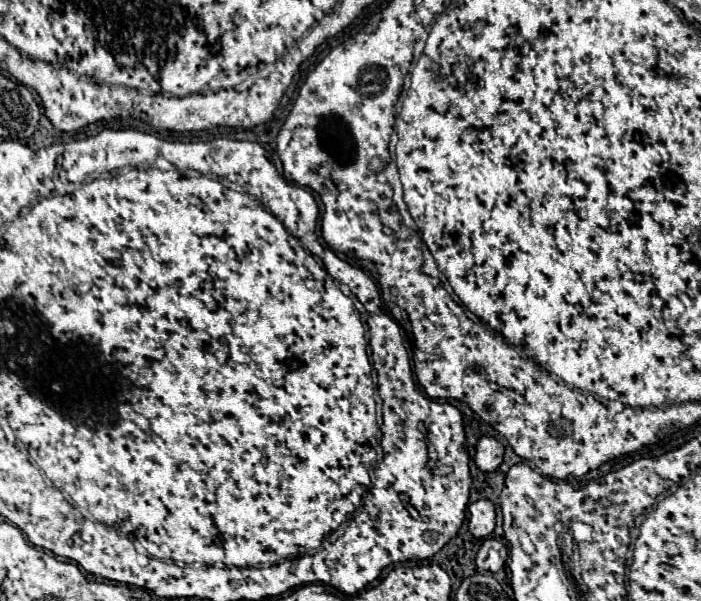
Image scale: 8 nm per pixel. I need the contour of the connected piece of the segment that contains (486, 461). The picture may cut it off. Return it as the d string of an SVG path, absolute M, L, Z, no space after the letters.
M482 437L476 443L476 457L474 463L478 465L480 471L496 471L502 463L504 457L504 447L494 439L494 437Z

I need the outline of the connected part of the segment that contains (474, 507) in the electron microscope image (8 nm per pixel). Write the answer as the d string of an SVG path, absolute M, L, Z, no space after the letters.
M480 499L480 501L472 503L468 509L470 509L470 527L468 527L468 531L476 539L488 537L494 531L494 525L496 525L494 503L488 501L488 499Z

